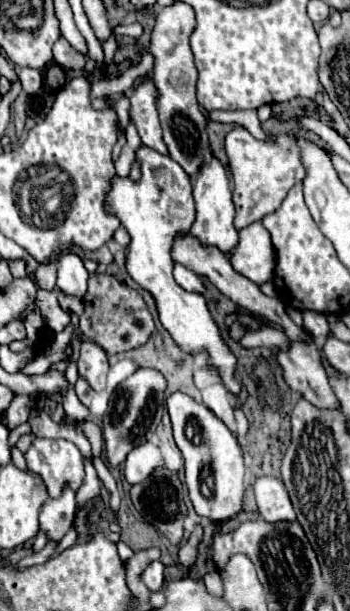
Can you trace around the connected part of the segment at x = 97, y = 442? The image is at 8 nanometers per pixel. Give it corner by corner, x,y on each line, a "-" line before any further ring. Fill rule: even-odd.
86,421
76,426
85,434
92,446
92,454
101,457
103,454
103,434
102,429
92,421

